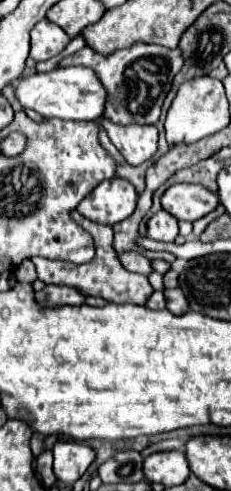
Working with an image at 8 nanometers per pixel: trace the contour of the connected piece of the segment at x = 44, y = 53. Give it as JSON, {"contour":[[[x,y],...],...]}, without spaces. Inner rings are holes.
{"contour":[[[42,19],[32,29],[30,57],[34,61],[48,61],[54,55],[58,55],[68,43],[70,43],[70,37],[62,27],[58,27],[48,19]]]}

